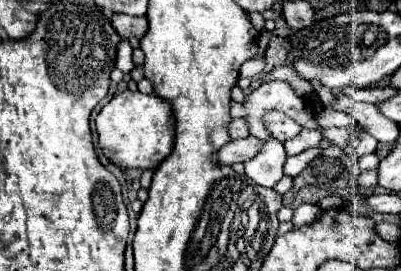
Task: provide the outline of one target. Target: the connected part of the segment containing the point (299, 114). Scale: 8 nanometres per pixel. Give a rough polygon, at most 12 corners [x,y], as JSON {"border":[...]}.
{"border":[[265,82],[245,96],[249,134],[267,138],[263,114],[281,110],[317,128],[313,108],[287,82]]}

